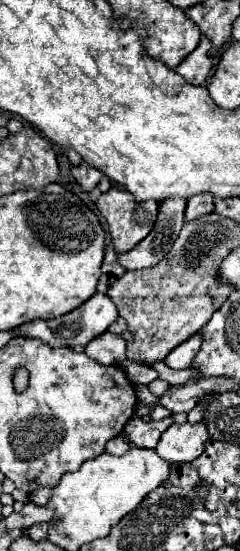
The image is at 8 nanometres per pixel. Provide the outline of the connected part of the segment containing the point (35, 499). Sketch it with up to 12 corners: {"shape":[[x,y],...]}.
{"shape":[[40,487],[28,495],[34,505],[46,505],[50,487]]}

